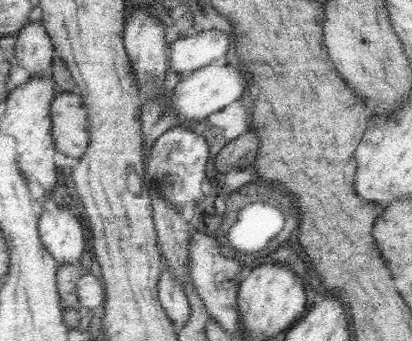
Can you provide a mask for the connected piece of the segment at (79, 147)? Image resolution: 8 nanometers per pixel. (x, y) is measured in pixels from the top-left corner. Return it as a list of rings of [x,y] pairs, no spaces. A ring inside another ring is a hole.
[[[60,92],[50,103],[50,134],[54,151],[79,159],[88,144],[88,123],[78,93]]]

